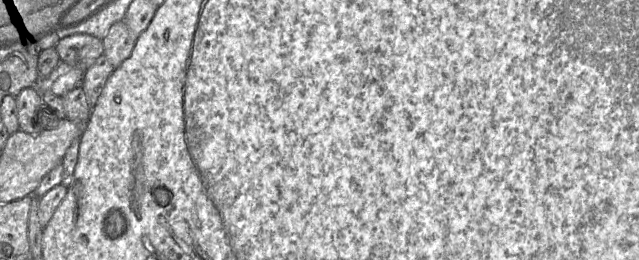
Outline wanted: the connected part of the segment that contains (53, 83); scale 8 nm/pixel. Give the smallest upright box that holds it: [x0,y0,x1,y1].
[35,62,84,97]

